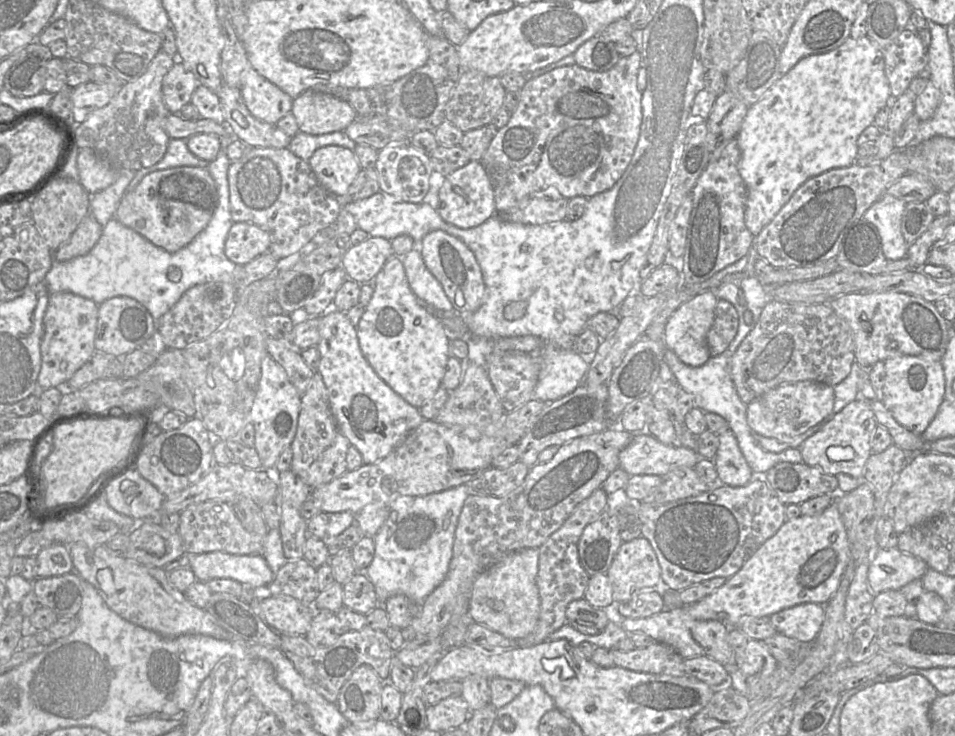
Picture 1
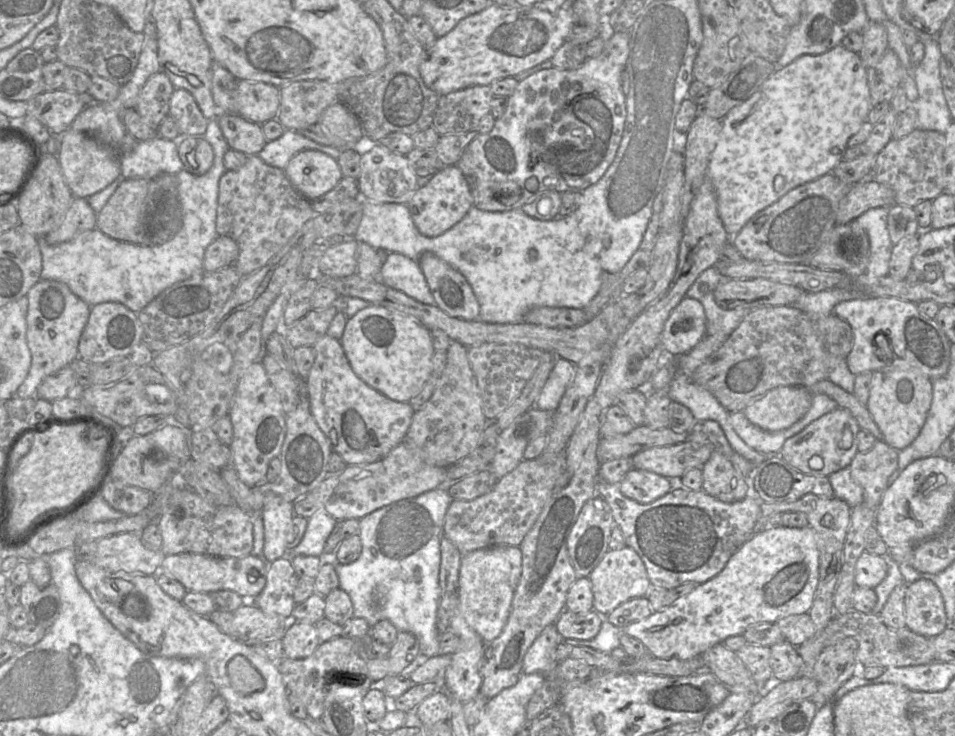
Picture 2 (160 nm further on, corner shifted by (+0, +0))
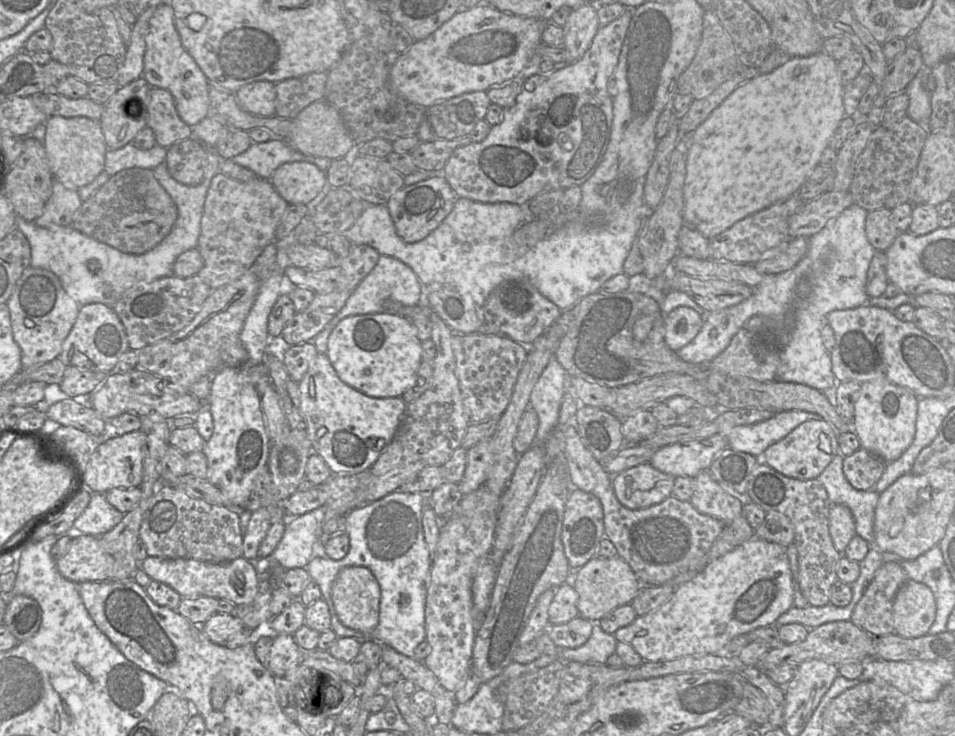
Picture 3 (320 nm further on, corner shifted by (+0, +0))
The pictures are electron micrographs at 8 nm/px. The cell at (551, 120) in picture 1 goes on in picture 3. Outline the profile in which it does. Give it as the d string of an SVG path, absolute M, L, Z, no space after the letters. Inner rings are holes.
M626 9L619 18L613 20L607 25L600 26L592 40L590 47L577 61L572 63L556 63L555 69L551 72L538 73L528 77L526 80L520 80L520 92L516 96L515 102L511 106L504 108L501 122L491 126L488 136L483 141L472 142L456 148L446 162L441 174L445 177L457 197L466 198L481 203L507 202L517 204L519 206L526 206L532 198L540 193L550 190L564 191L571 186L580 187L594 173L603 159L611 133L613 111L612 99L608 93L607 84L618 64L621 48L632 15L633 10Z

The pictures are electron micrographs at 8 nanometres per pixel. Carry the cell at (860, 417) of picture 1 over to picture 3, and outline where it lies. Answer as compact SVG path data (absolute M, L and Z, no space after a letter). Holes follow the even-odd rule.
M820 419L809 420L796 427L782 440L768 447L760 459L786 477L810 480L818 478L838 453L838 431Z

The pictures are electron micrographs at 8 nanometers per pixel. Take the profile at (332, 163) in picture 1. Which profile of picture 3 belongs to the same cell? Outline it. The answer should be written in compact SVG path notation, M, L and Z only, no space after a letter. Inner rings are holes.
M307 161L282 164L274 171L270 181L289 204L313 205L329 186L326 172Z

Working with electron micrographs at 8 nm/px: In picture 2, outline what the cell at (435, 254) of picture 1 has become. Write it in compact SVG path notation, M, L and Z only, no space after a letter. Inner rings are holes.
M426 252L418 259L437 306L450 316L476 320L480 304L467 279L436 255Z

